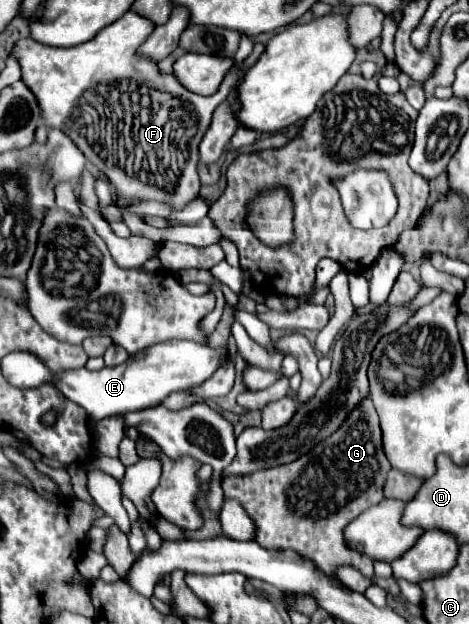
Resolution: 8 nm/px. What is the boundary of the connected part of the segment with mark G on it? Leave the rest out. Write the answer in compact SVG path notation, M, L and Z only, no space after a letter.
M371 399L361 401L347 417L347 421L339 427L337 433L315 445L309 453L299 457L297 461L291 461L289 465L279 465L273 469L263 469L245 477L225 477L223 479L223 491L227 499L235 499L241 503L241 507L247 511L247 515L253 519L257 531L255 541L265 549L291 549L297 551L301 557L307 557L315 563L315 567L337 579L335 571L343 565L355 567L365 577L373 577L373 561L369 557L361 557L359 553L351 551L343 541L343 527L353 521L357 515L367 511L369 507L381 503L383 495L381 489L385 485L385 477L389 473L391 465L383 455L381 447L381 429L379 429L379 417L371 403Z

